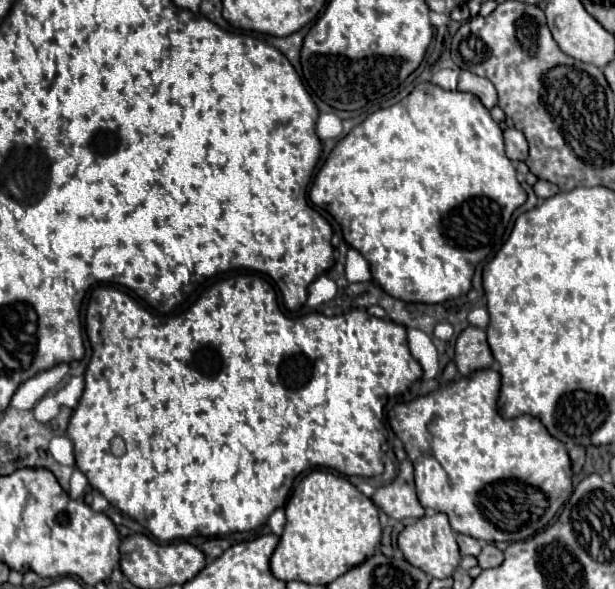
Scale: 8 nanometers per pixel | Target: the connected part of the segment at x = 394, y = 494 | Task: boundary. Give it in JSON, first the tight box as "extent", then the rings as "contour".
{"extent":[372,460,424,520],"contour":[[[410,460],[400,462],[398,476],[390,484],[380,486],[372,496],[372,502],[378,506],[378,510],[394,520],[416,520],[424,516],[424,508],[416,498],[412,472]]]}

